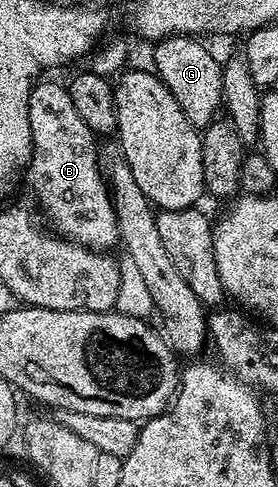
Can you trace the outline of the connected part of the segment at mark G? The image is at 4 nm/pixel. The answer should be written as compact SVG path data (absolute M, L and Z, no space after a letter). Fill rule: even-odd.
M163 36L153 45L154 65L152 65L153 71L168 86L172 98L180 102L180 110L184 110L184 118L188 118L188 122L192 122L199 130L213 123L223 107L222 64L201 44L202 42L197 36Z

